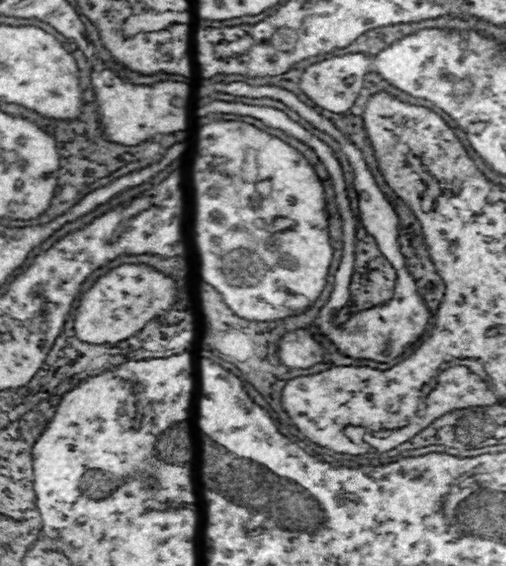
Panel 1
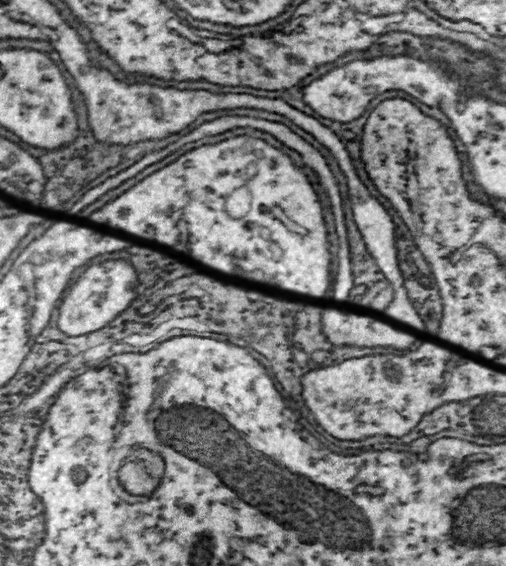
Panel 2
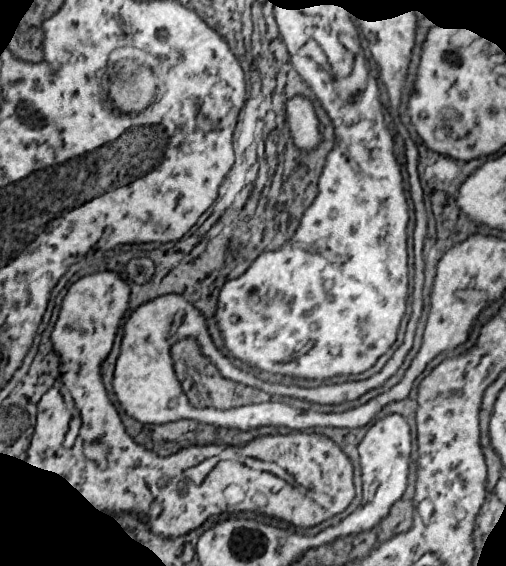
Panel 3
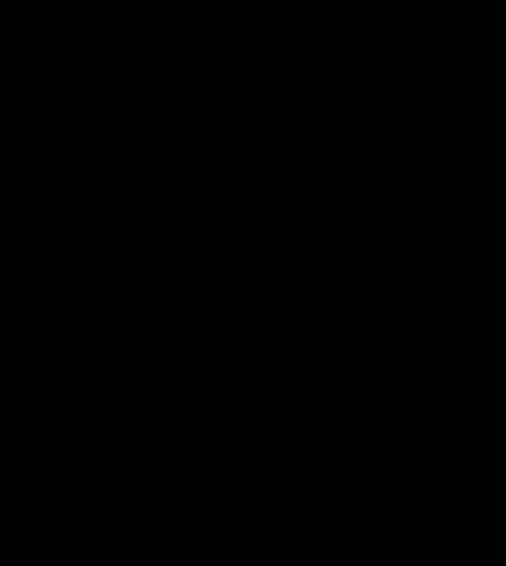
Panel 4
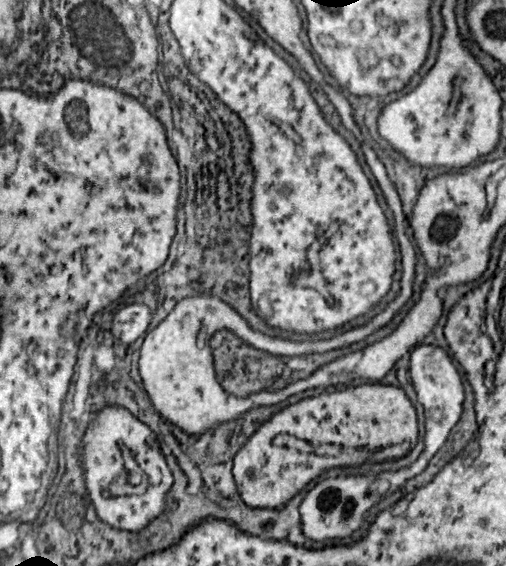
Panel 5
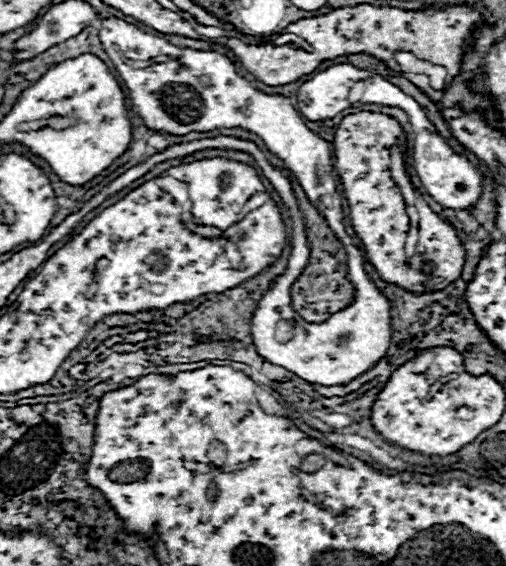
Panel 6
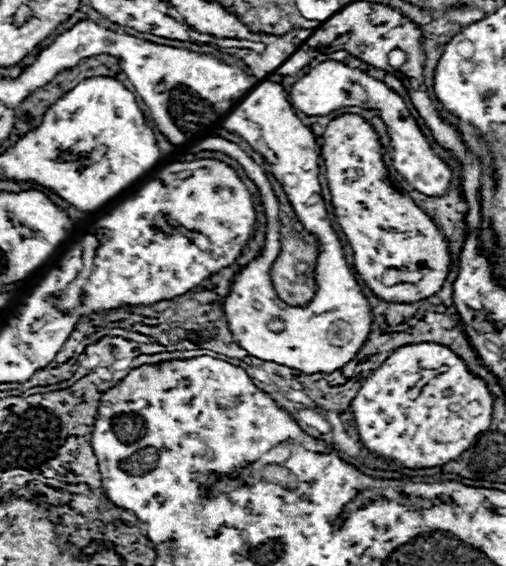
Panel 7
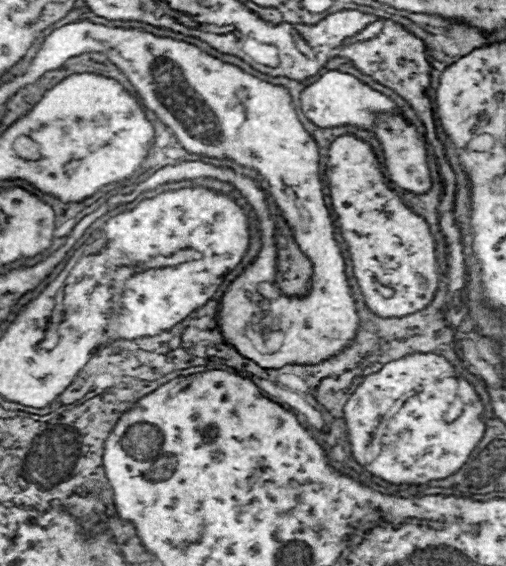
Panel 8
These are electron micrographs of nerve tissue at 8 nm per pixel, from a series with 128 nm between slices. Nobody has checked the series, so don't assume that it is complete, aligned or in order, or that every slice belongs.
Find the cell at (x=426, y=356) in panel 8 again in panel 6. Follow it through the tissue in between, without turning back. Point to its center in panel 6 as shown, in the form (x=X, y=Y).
(x=430, y=429)

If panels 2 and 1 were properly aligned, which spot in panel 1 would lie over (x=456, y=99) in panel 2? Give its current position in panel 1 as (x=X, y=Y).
(x=449, y=92)

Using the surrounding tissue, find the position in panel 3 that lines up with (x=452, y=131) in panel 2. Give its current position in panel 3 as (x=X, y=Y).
(x=299, y=537)

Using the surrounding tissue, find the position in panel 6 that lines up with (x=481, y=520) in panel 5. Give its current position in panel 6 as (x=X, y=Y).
(x=465, y=32)

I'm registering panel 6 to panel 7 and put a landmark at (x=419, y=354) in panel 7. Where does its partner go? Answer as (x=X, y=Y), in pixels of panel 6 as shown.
(x=424, y=359)

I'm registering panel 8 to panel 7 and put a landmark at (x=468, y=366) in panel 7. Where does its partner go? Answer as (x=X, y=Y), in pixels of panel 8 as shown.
(x=473, y=371)

